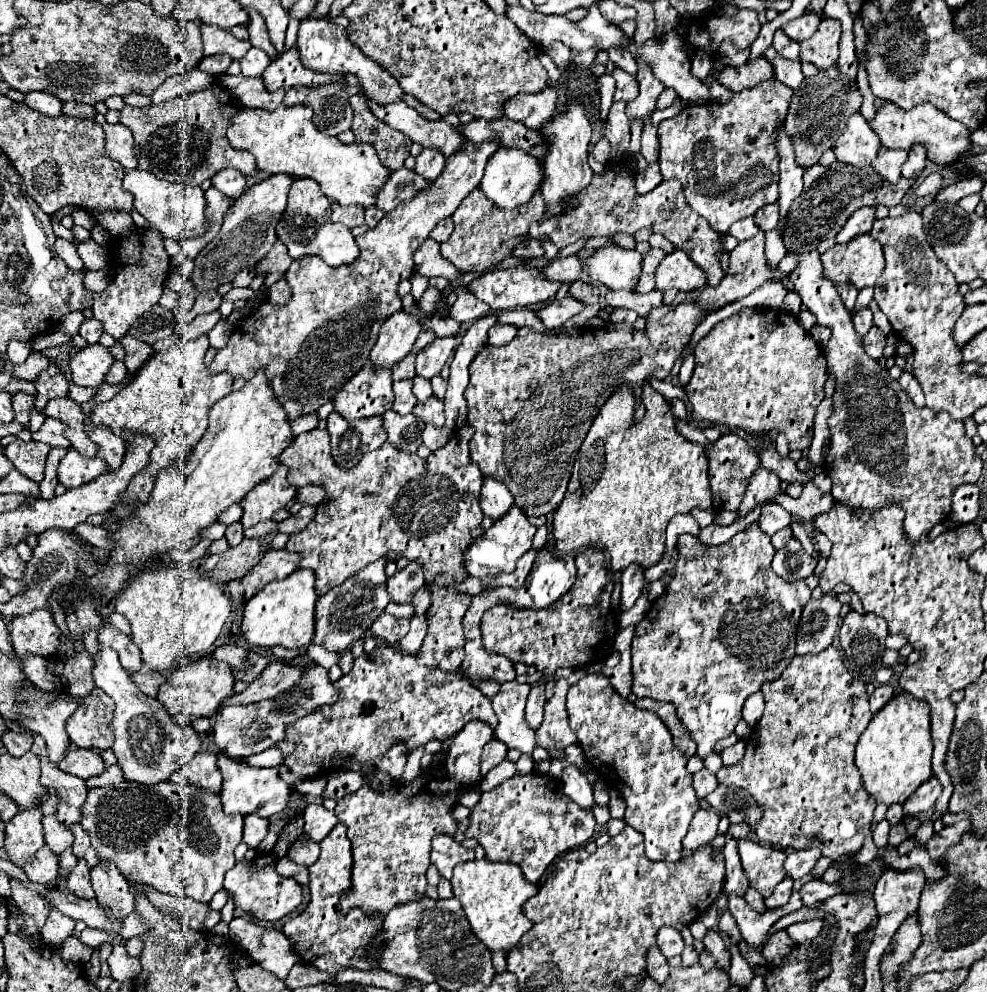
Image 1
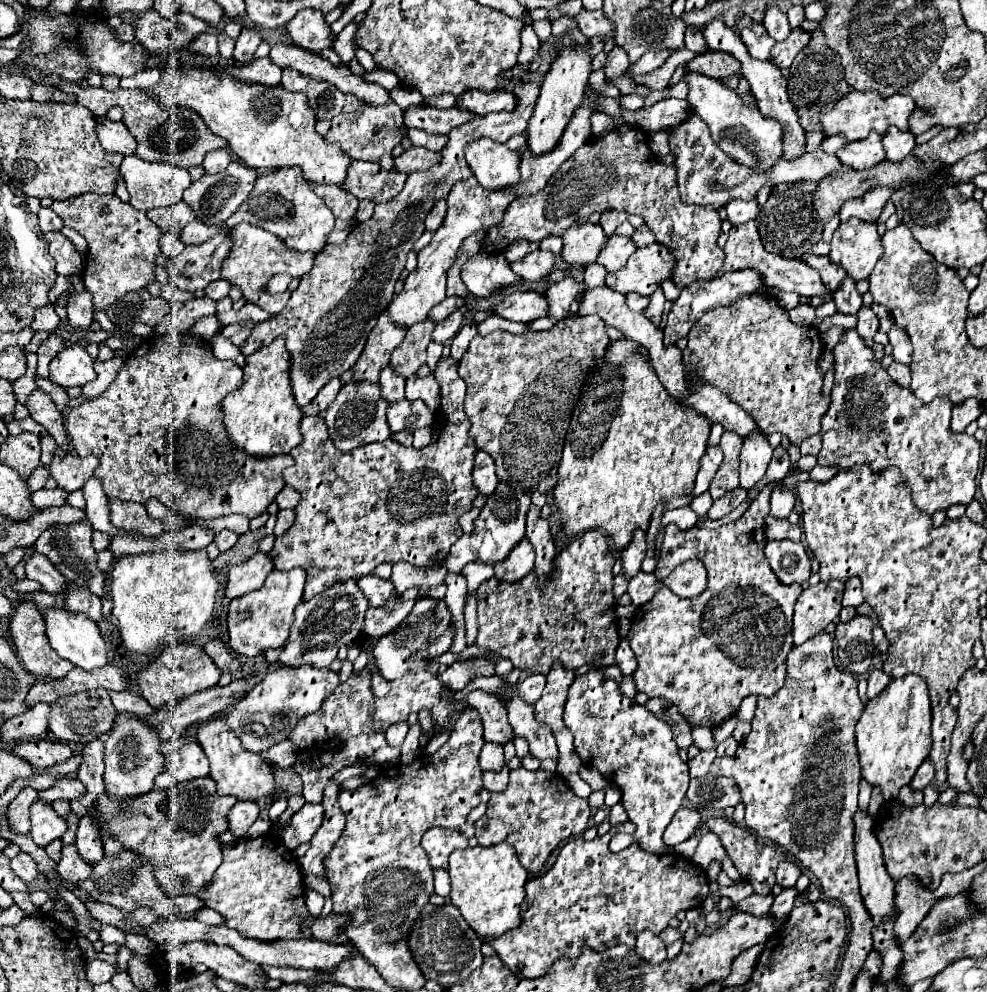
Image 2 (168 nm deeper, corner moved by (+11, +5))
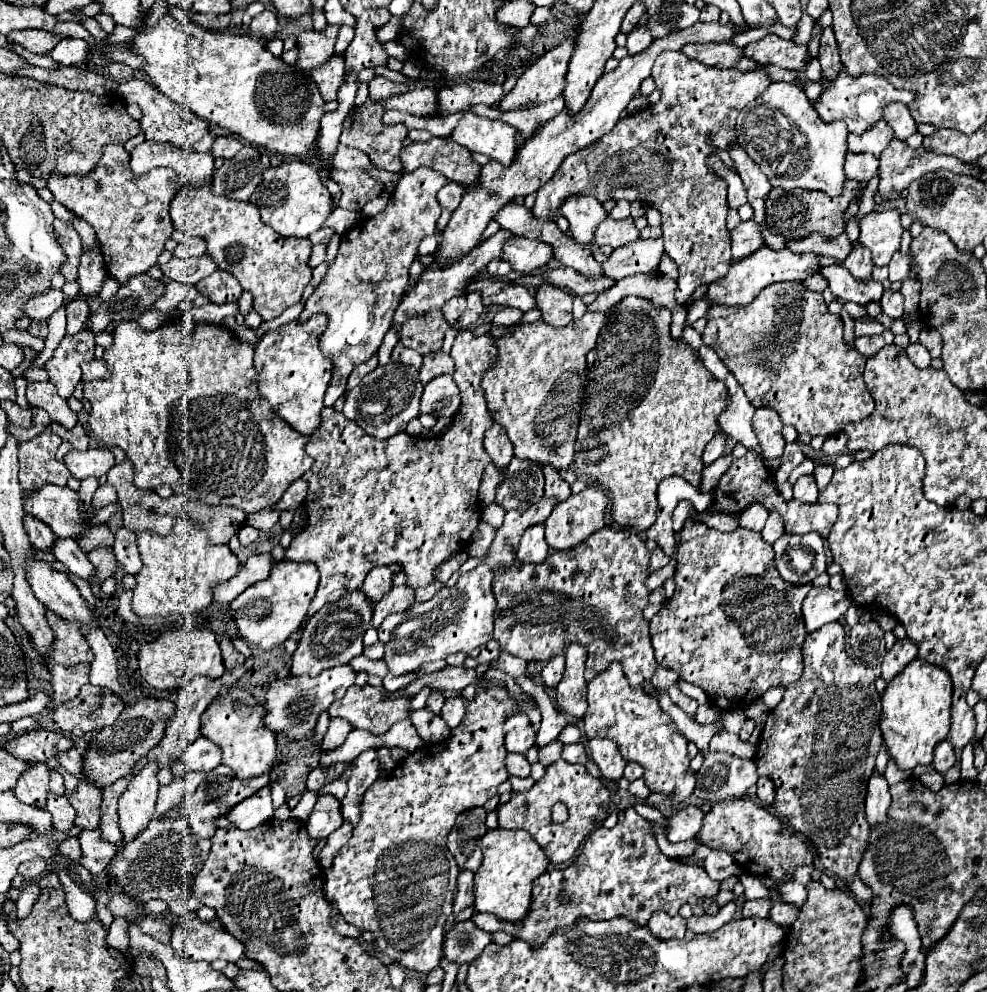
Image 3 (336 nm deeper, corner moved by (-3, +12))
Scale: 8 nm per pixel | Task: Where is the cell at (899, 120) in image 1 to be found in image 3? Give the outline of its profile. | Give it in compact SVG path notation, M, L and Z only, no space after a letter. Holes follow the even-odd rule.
M839 72L839 76L821 90L821 98L819 98L819 102L815 102L813 108L817 110L817 114L821 116L823 122L843 120L843 122L847 122L849 132L861 134L871 124L875 124L877 120L883 118L883 106L887 106L889 102L911 104L911 98L913 98L913 94L909 90L897 90L885 78L879 78L875 74L865 74L863 78L853 78L847 72Z

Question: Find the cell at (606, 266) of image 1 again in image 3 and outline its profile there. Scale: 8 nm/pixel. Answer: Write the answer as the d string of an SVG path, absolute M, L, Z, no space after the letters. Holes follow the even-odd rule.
M583 194L567 196L561 204L561 214L569 220L571 236L579 244L589 244L593 240L595 226L607 216L597 198Z

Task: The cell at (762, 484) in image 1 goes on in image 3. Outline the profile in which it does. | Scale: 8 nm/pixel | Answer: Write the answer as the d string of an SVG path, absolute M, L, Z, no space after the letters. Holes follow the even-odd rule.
M765 406L757 408L757 412L753 416L753 432L757 434L757 438L763 446L765 458L769 458L769 460L779 458L783 454L785 440L781 436L781 428L783 428L783 422L775 410L765 408Z

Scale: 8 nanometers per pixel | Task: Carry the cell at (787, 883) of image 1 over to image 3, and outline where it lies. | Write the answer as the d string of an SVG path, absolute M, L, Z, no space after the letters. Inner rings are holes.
M747 900L741 914L743 918L767 918L771 900Z

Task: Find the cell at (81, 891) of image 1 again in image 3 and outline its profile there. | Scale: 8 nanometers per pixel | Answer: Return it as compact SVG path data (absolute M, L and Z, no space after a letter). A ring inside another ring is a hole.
M83 830L79 836L81 842L81 866L85 866L91 874L99 874L107 868L107 864L113 860L113 856L117 854L117 844L105 842L101 838L101 830Z

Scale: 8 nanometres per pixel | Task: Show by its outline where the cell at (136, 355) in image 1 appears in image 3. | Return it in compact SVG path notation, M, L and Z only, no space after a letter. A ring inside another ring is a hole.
M109 274L105 276L105 280L103 280L103 286L101 286L101 290L97 292L97 296L101 298L101 300L107 300L107 298L113 298L113 294L115 294L115 290L119 288L119 282L115 280L115 278L109 278Z

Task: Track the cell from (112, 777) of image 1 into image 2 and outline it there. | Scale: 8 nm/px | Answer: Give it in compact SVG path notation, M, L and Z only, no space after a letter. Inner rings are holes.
M75 777L75 779L63 779L59 783L55 783L51 789L41 791L39 797L47 799L47 801L55 801L55 799L73 799L73 797L83 797L87 793L85 785Z

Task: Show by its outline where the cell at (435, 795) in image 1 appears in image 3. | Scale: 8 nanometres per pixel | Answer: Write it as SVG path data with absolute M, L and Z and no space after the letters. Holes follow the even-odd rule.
M491 686L477 692L463 722L451 732L447 742L417 750L401 760L387 778L377 780L363 794L361 820L353 830L353 838L339 850L333 864L323 870L325 898L335 904L337 914L343 916L347 924L373 932L379 950L409 970L427 974L439 966L439 960L443 958L443 932L445 922L451 916L459 876L459 866L447 850L447 834L451 832L457 814L471 806L483 806L497 794L497 786L509 778L505 766L507 750L503 722L521 710L523 708L505 686Z

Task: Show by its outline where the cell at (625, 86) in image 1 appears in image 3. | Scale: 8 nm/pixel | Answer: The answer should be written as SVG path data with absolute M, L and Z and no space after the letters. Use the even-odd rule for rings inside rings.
M643 24L643 26L635 26L635 28L627 34L627 50L629 50L629 54L637 54L637 52L645 50L645 48L651 44L651 40L653 40L653 36L651 36L651 32L647 30L645 24Z

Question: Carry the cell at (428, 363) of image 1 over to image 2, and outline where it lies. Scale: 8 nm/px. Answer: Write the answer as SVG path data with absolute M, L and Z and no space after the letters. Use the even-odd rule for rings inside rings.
M463 307L463 309L459 309L457 313L453 313L449 319L437 323L431 341L433 341L433 343L447 343L451 337L455 337L455 333L457 333L457 331L461 329L461 325L463 325L463 313L465 313L465 311L467 311L467 309Z

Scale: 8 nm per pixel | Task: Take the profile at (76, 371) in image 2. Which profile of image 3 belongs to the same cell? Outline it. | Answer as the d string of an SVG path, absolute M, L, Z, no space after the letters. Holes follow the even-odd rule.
M81 330L73 336L63 336L61 344L53 352L53 358L43 366L43 370L49 374L49 380L57 386L59 396L65 400L73 396L73 390L81 380L81 364L93 360L93 338L95 334L89 330Z

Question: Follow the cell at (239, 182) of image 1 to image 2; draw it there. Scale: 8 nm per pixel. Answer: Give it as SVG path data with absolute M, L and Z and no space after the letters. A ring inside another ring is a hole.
M219 149L219 151L207 153L207 157L203 161L203 169L205 169L205 173L219 173L219 171L227 169L229 163L231 163L229 151L227 149Z

